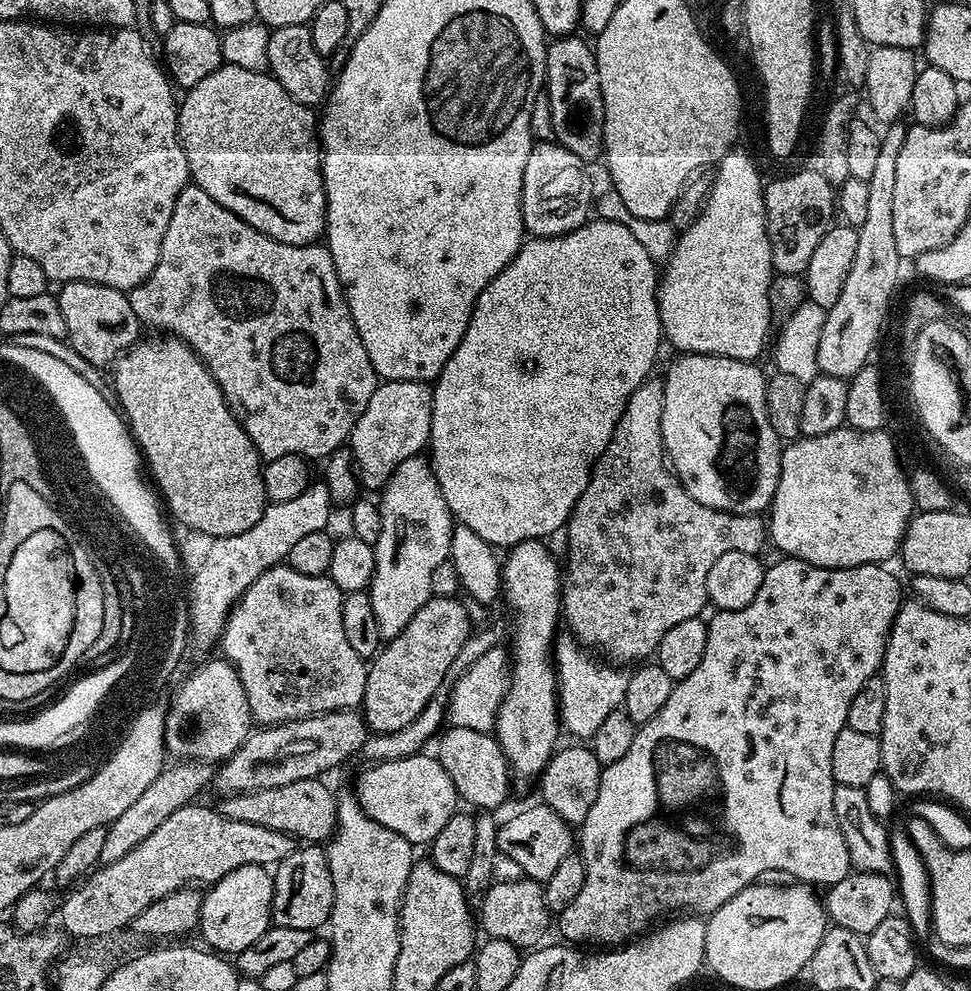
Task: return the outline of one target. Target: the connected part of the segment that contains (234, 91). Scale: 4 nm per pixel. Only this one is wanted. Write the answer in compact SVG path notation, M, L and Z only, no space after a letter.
M223 63L214 74L202 78L198 86L183 93L176 121L191 183L206 190L214 202L238 214L238 218L254 226L254 230L290 246L315 244L325 235L328 203L320 169L318 116L309 105L300 104L286 94L275 76Z

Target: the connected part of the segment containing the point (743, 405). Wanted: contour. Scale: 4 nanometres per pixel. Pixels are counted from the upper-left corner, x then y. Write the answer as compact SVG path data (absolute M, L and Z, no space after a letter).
M697 352L691 354L680 354L675 357L677 360L668 368L668 373L662 376L664 381L664 401L662 402L662 442L666 459L676 477L680 480L680 485L698 502L704 506L717 508L723 512L733 512L734 514L760 514L771 505L776 487L780 481L780 454L782 451L782 441L774 434L774 426L770 426L770 418L766 414L766 372L751 360L735 360L734 358L722 358L721 356L703 356Z

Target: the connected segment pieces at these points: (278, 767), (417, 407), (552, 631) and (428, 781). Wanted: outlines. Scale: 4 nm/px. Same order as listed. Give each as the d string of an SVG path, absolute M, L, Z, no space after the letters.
M355 709L323 712L305 719L289 720L280 725L260 726L248 733L240 749L219 765L214 776L214 788L220 794L253 792L259 788L282 786L289 782L317 779L324 772L340 765L358 750L362 750L370 737L370 729L363 715Z
M386 380L377 383L362 418L350 437L352 463L357 481L368 488L383 489L392 471L406 458L421 455L432 439L431 383L422 380Z
M527 540L518 542L507 549L502 560L502 600L508 603L512 611L512 628L510 624L510 683L508 693L504 696L502 706L496 715L494 735L496 741L508 759L508 766L517 777L539 777L548 760L558 747L562 721L560 719L560 702L558 699L558 681L554 667L554 641L557 639L556 627L562 624L562 568L556 565L552 552L544 540Z
M417 754L397 760L381 760L373 763L356 780L354 795L362 810L374 822L402 834L413 846L427 845L450 822L458 810L458 797L450 774L440 765L435 755Z

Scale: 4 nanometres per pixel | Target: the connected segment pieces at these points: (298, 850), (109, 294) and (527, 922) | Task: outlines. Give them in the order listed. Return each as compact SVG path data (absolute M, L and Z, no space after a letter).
M296 847L281 864L275 865L272 881L272 924L275 927L312 932L327 925L334 906L334 882L330 878L328 853L323 847Z
M70 282L59 285L56 301L66 318L66 344L96 368L115 365L123 352L141 339L142 325L130 306L128 292L94 282Z
M527 878L519 879L497 879L489 886L488 893L478 904L478 924L482 932L484 927L485 937L510 942L521 950L532 950L543 941L540 939L548 932L550 913L546 906L543 883Z

